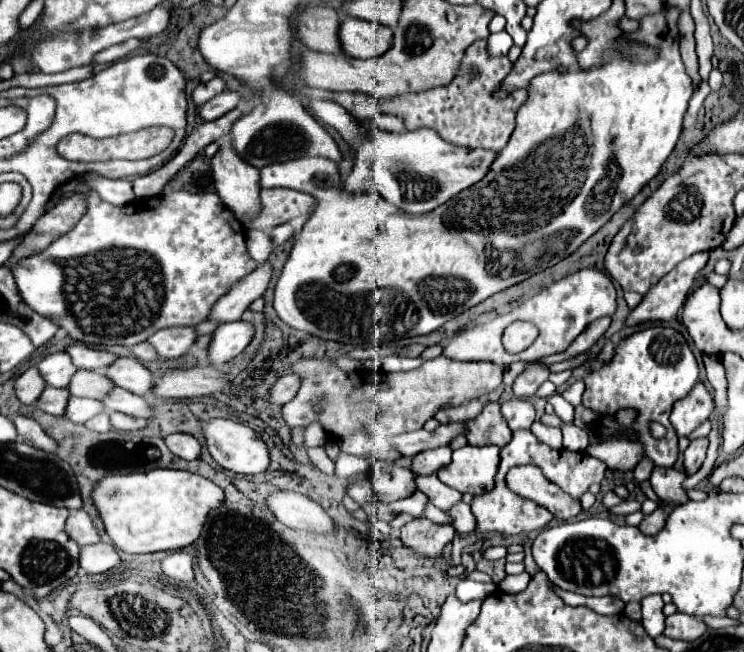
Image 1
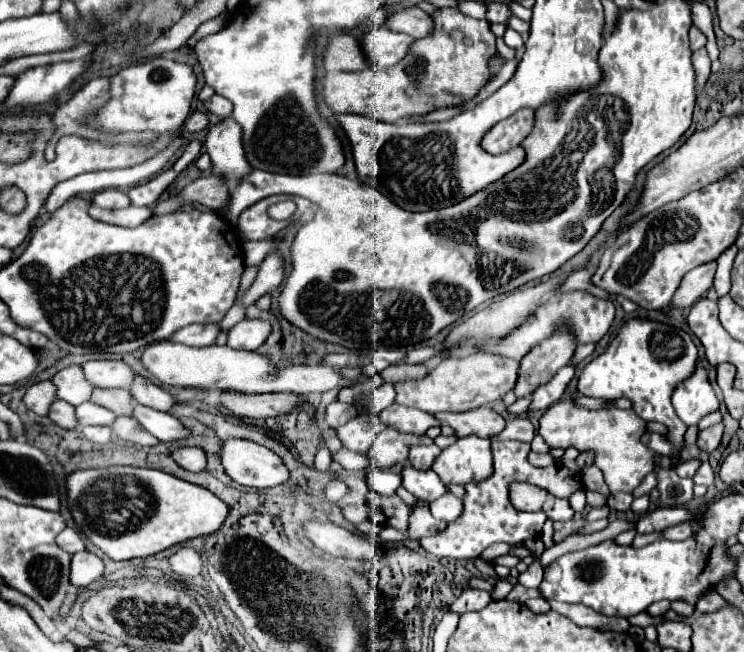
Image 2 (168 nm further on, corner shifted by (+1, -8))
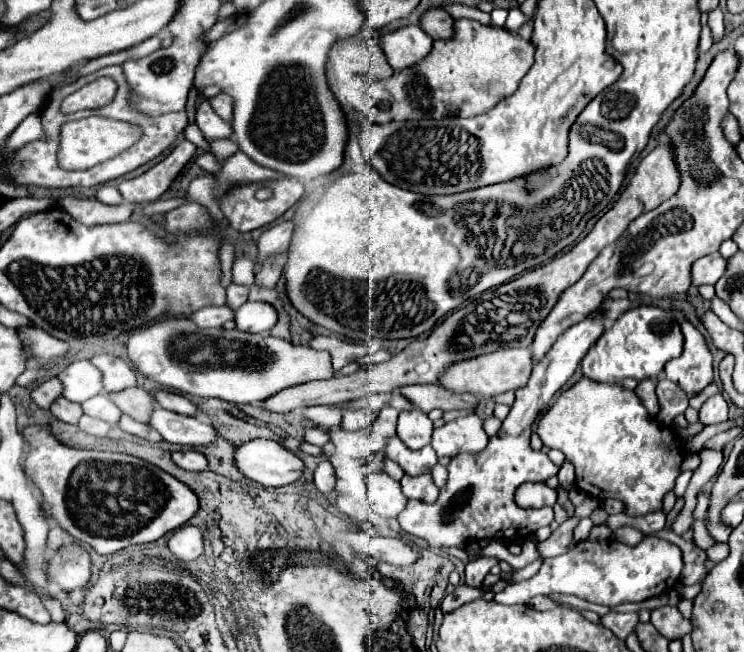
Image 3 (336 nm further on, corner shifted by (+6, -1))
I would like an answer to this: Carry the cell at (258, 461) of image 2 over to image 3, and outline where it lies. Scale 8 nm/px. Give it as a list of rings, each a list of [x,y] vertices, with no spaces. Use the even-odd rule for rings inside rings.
[[[251,440],[235,448],[239,470],[253,482],[267,488],[293,484],[303,474],[303,460],[273,440]]]

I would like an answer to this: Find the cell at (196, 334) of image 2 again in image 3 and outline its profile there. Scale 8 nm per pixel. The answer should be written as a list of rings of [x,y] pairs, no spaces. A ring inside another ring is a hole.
[[[223,304],[223,306],[207,306],[207,308],[201,308],[201,310],[193,312],[191,320],[199,328],[219,328],[227,320],[233,320],[233,314],[235,312],[227,304]]]

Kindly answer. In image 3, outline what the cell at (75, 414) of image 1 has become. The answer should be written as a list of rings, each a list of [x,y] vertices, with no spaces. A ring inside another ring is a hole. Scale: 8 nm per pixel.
[[[97,394],[89,400],[85,400],[83,404],[83,412],[87,416],[93,416],[93,418],[99,418],[99,420],[105,420],[109,424],[117,424],[119,418],[121,418],[121,410],[111,402],[111,398],[107,394]]]

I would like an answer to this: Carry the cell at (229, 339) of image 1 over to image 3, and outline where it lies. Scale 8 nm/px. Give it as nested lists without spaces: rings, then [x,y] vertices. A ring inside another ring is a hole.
[[[245,302],[235,312],[237,328],[243,332],[265,334],[277,324],[277,310],[267,302]]]

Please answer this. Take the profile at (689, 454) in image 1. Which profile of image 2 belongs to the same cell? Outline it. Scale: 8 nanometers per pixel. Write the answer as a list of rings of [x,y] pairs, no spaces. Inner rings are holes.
[[[718,423],[714,427],[708,427],[704,431],[698,433],[698,449],[704,451],[704,453],[712,453],[718,445],[720,445],[720,439],[722,439],[722,431],[724,431],[724,423]]]

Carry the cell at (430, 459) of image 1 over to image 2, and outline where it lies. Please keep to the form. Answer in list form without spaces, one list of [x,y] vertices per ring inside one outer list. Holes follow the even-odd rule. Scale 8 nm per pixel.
[[[416,445],[416,447],[410,447],[408,461],[412,467],[420,471],[428,471],[436,461],[436,455],[440,455],[440,449],[436,445]]]

